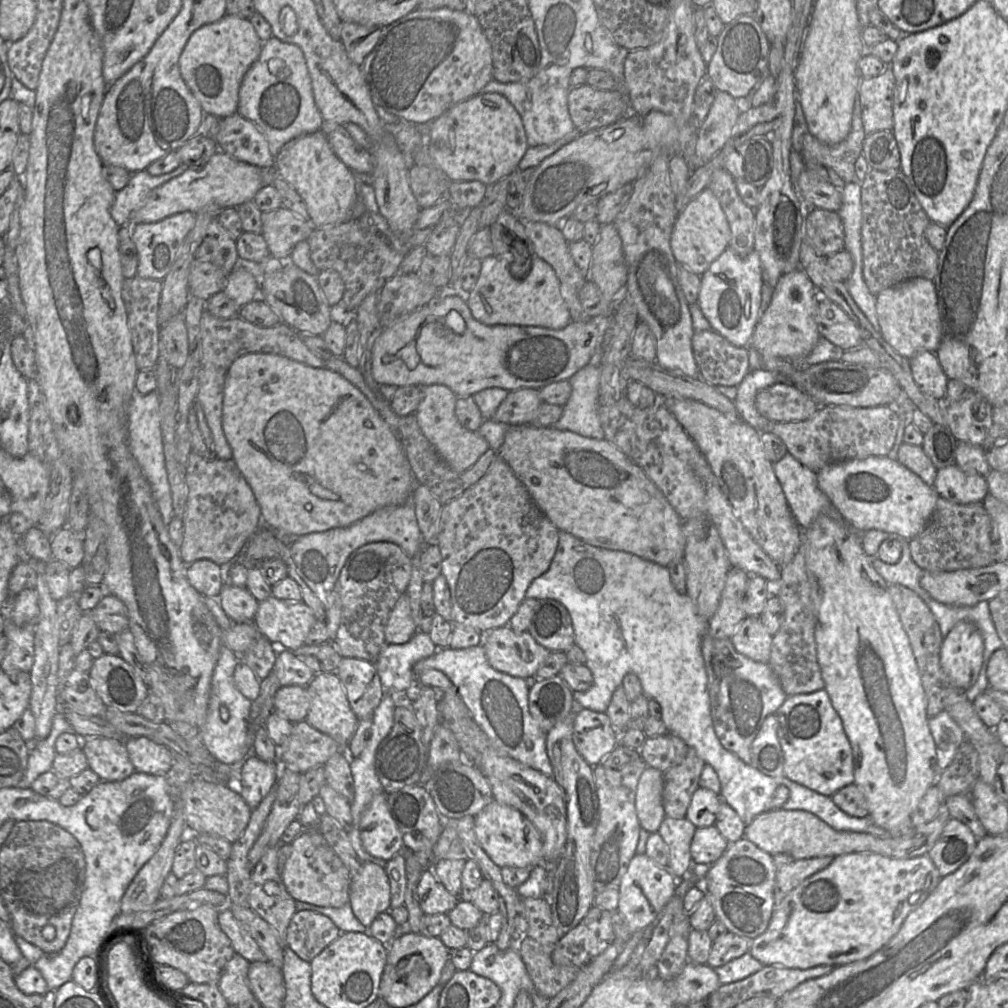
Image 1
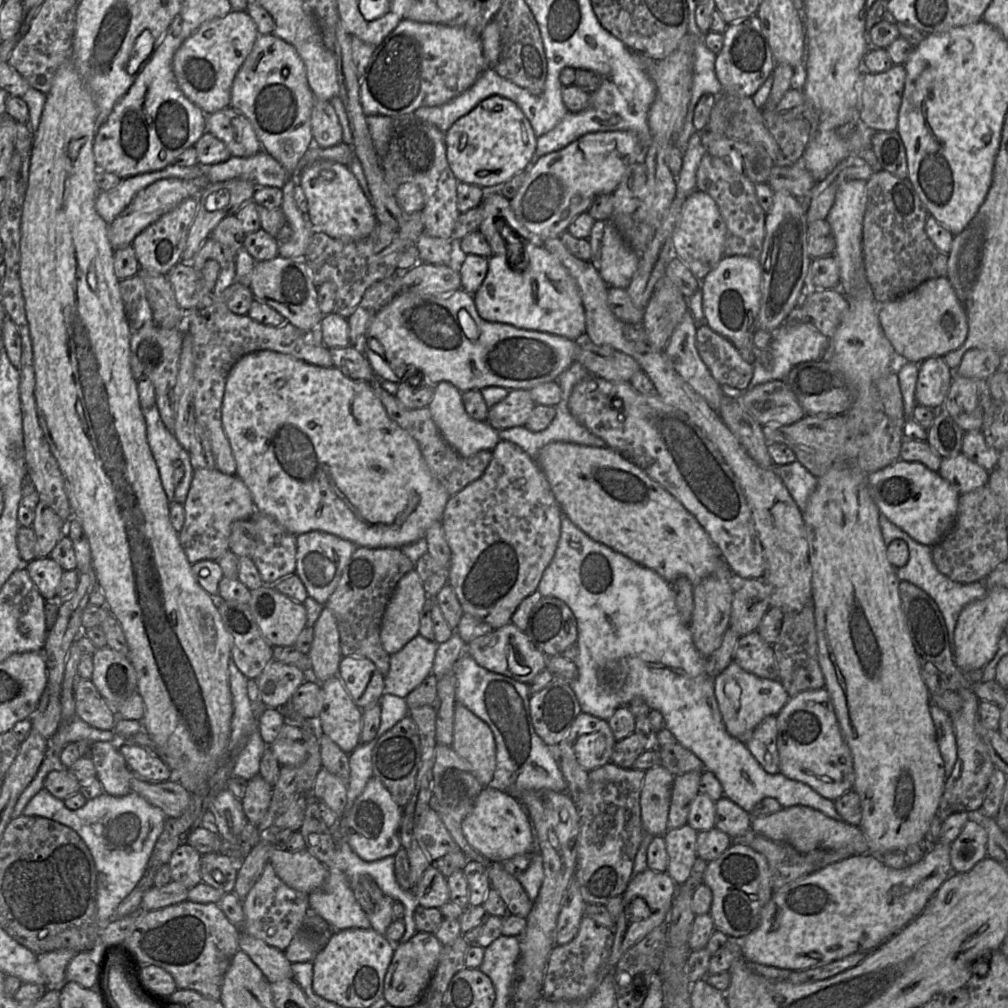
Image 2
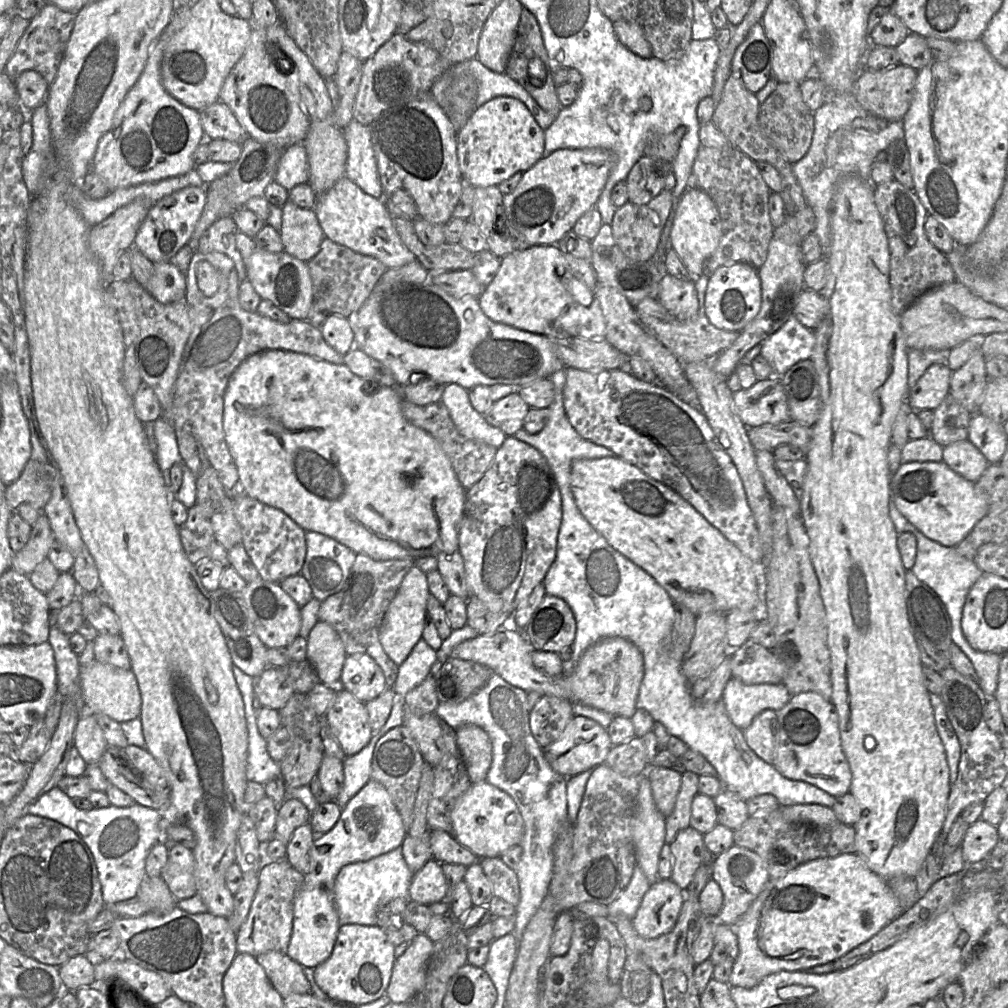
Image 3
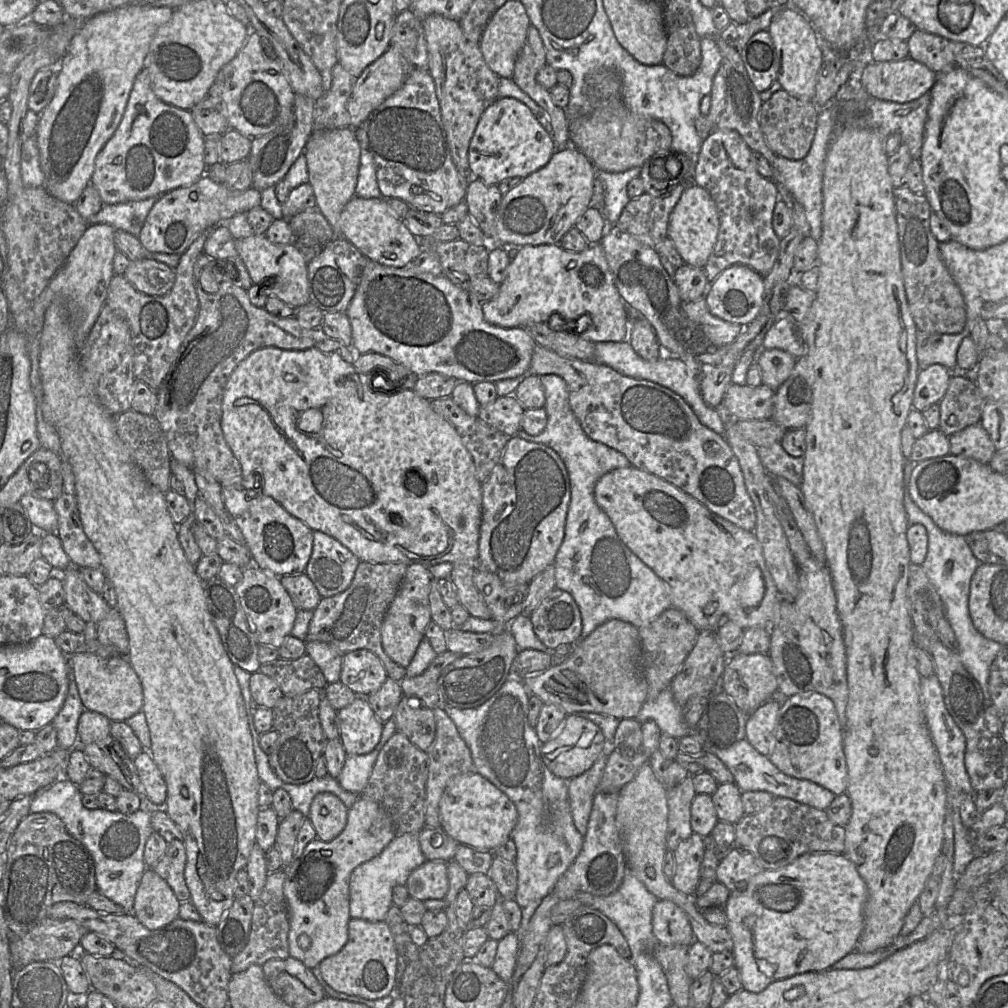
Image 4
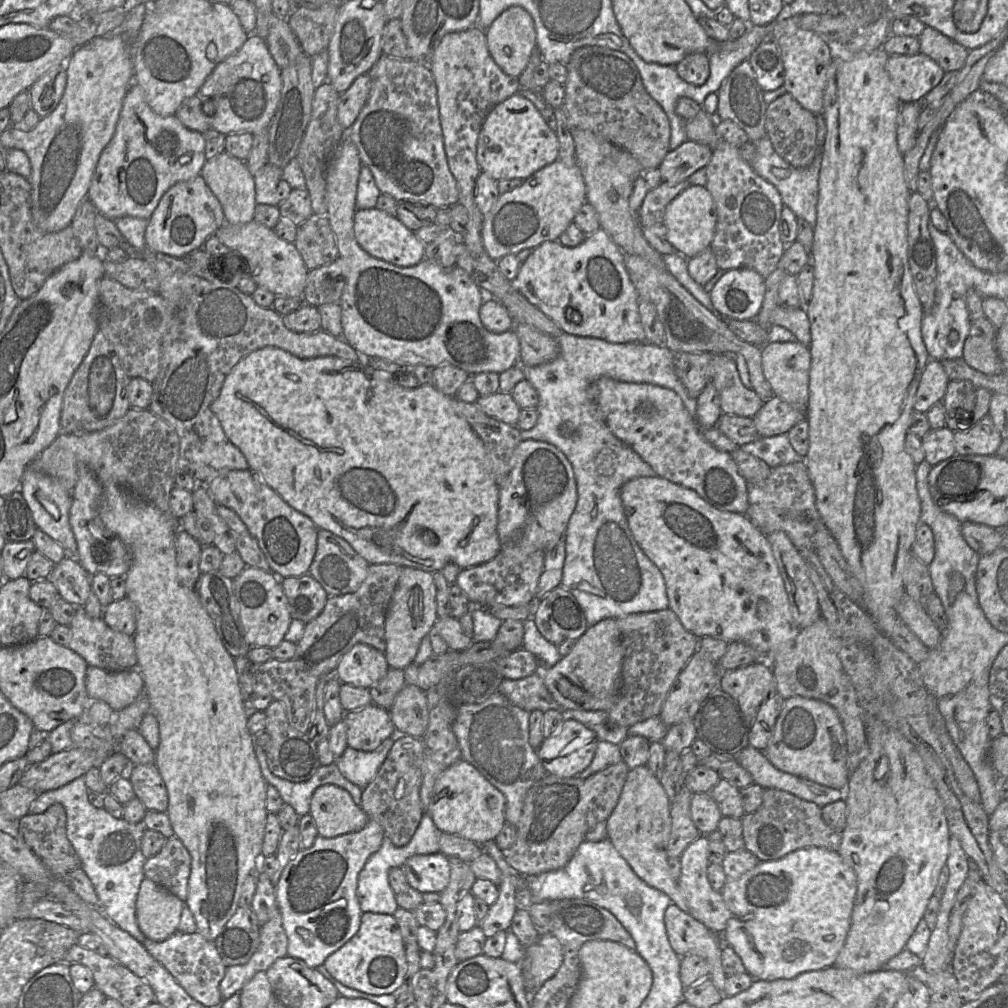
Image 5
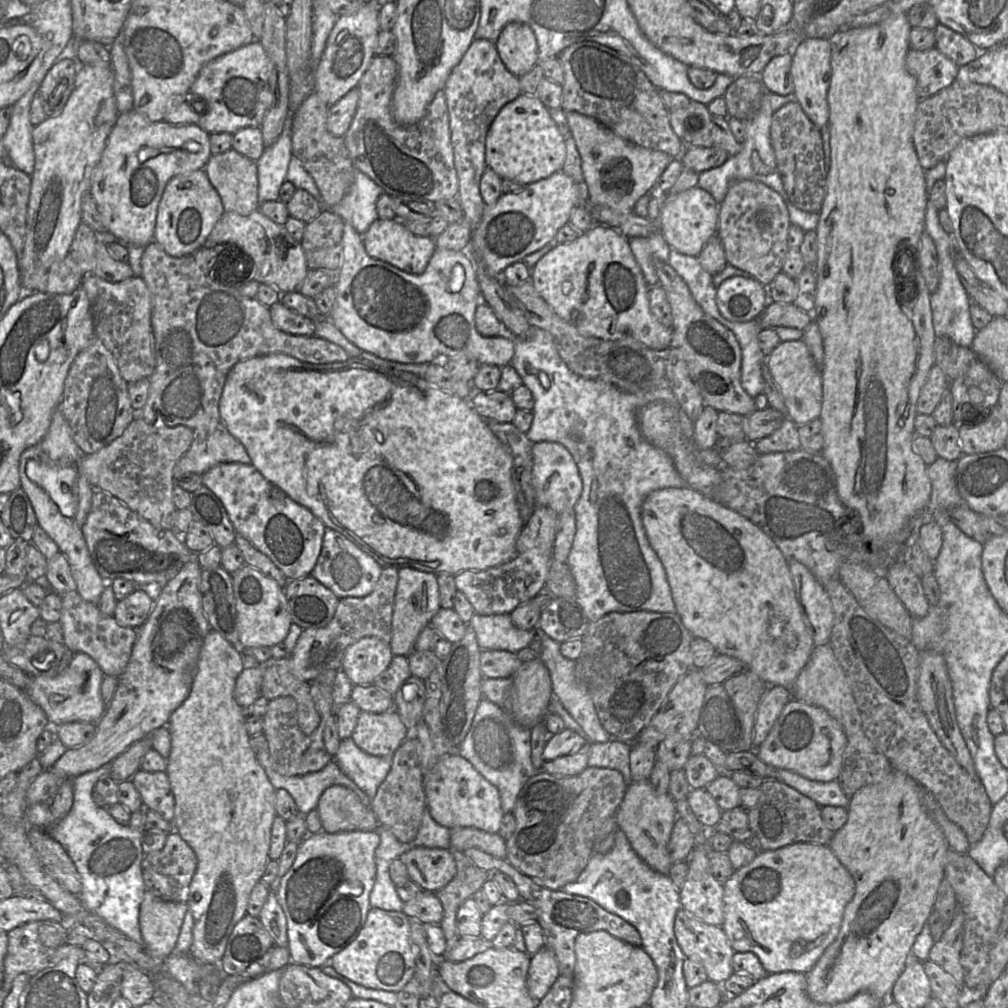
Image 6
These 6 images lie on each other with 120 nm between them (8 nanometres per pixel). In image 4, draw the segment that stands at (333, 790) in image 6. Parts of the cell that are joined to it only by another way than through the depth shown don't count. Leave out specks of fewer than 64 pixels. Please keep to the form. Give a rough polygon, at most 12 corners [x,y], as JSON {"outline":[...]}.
{"outline":[[336,795],[314,797],[308,818],[329,842],[345,829],[348,808]]}

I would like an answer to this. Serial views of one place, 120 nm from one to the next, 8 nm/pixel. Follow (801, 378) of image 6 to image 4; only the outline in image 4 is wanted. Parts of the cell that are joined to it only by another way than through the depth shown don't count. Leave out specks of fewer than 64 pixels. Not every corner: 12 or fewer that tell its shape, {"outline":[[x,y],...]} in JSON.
{"outline":[[762,349],[762,383],[777,390],[797,358],[780,349]]}

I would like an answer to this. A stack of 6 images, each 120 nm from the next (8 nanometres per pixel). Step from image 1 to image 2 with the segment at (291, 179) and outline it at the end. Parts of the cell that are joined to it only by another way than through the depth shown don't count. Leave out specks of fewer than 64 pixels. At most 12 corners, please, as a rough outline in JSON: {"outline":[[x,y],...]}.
{"outline":[[346,165],[299,174],[314,230],[342,241],[370,235],[373,205]]}

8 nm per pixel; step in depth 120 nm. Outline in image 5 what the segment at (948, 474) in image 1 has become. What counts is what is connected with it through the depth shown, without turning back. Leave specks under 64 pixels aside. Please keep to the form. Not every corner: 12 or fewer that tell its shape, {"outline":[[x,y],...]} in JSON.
{"outline":[[987,414],[954,431],[955,454],[995,455],[1003,438]]}

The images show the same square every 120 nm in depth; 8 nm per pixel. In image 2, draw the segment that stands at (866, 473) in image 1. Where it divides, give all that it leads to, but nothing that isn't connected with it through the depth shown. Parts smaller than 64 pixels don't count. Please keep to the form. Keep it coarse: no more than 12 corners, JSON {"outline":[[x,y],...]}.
{"outline":[[901,459],[868,475],[880,514],[920,544],[953,527],[960,494]]}

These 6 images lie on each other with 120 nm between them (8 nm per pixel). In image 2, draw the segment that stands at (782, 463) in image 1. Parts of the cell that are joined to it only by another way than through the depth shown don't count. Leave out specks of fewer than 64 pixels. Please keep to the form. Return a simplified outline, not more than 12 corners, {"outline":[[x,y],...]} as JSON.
{"outline":[[798,460],[775,470],[804,511],[818,478]]}

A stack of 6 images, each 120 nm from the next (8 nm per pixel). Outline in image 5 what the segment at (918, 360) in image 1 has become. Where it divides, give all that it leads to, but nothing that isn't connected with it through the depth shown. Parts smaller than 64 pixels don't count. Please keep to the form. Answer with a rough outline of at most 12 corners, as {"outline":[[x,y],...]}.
{"outline":[[930,359],[915,395],[914,410],[941,402],[949,381],[941,362]]}

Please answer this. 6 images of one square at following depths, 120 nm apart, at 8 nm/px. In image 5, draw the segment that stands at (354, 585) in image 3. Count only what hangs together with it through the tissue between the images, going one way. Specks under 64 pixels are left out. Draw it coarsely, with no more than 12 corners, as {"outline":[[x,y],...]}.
{"outline":[[369,565],[357,591],[329,596],[292,659],[335,676],[358,643],[385,653],[401,573]]}

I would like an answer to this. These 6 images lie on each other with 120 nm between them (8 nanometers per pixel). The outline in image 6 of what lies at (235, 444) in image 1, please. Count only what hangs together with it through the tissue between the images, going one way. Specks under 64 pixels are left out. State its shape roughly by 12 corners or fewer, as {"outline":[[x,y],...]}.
{"outline":[[363,357],[232,367],[227,430],[382,567],[517,555],[469,399]]}

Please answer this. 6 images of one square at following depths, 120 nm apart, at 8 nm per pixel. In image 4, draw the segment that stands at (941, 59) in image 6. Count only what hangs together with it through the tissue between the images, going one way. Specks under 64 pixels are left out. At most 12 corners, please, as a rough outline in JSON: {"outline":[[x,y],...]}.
{"outline":[[908,57],[871,62],[860,81],[875,99],[908,103],[938,74]]}

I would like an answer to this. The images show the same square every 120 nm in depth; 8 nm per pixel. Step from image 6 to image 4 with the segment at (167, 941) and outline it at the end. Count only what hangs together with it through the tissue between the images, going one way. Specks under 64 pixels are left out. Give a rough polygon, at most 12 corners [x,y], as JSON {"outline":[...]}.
{"outline":[[146,869],[133,914],[149,930],[178,918],[180,901]]}

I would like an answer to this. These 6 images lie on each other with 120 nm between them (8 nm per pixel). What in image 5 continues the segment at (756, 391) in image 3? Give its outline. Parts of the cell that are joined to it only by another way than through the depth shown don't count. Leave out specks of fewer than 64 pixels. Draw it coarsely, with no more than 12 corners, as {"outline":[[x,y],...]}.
{"outline":[[734,355],[713,356],[709,382],[723,414],[754,417],[764,400]]}

